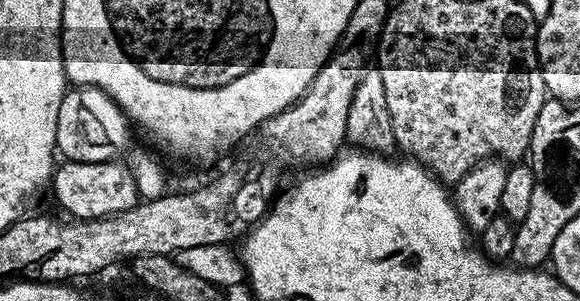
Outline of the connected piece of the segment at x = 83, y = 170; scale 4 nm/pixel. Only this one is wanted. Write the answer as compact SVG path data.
M120 161L106 163L73 163L61 162L55 168L50 180L50 191L69 211L73 220L105 219L107 215L117 215L126 209L136 206L138 202L138 179L133 168L123 167Z

